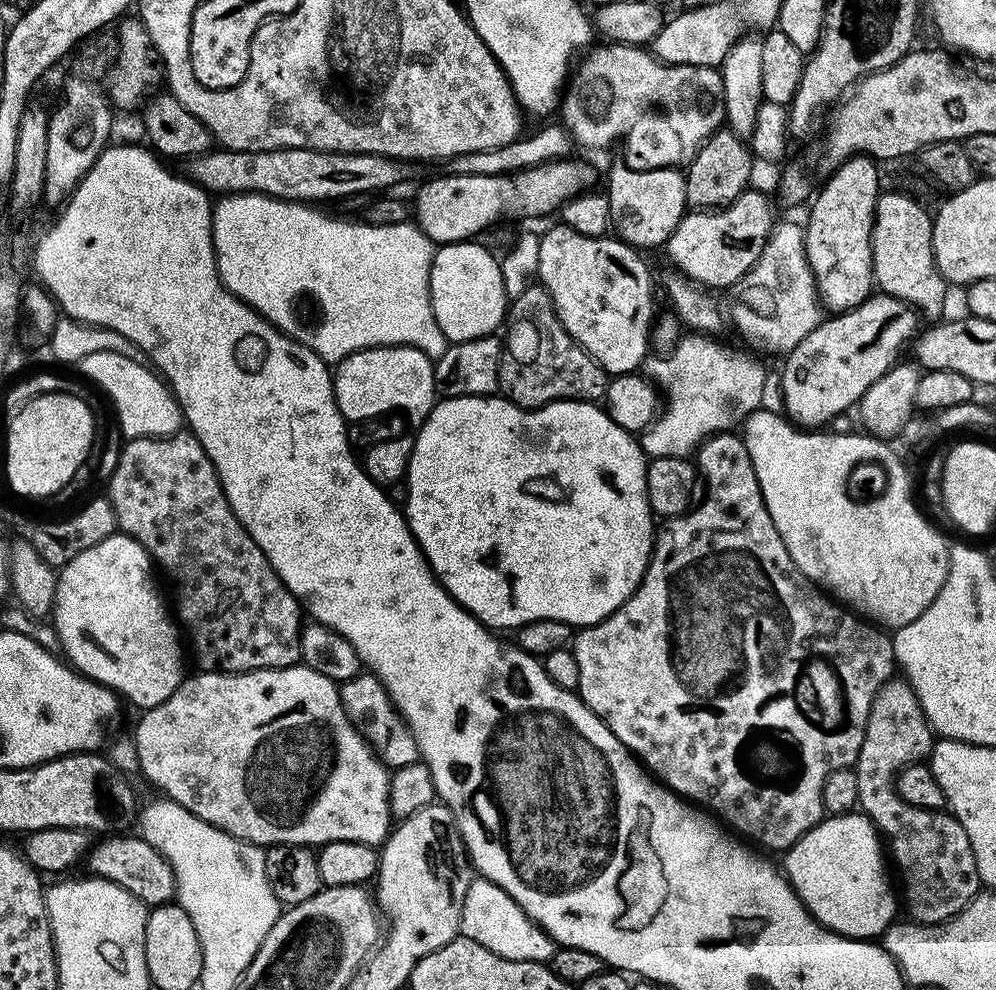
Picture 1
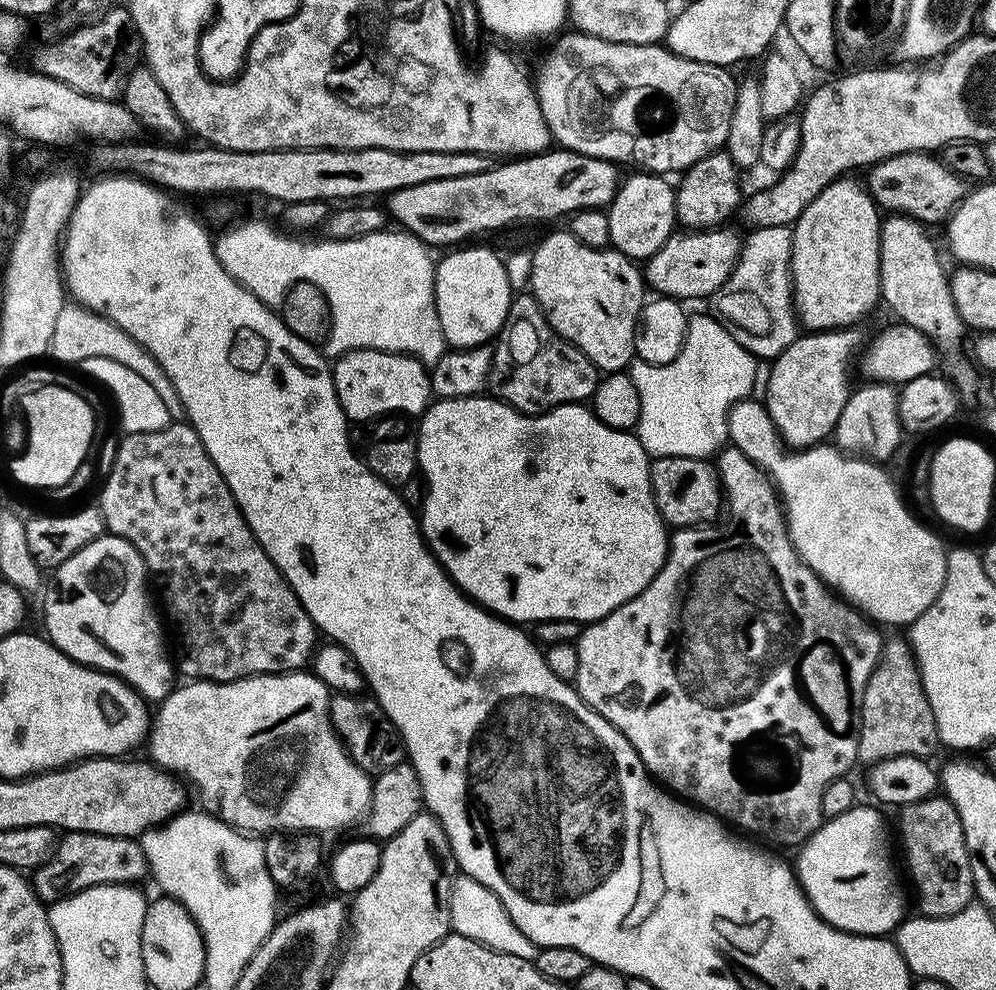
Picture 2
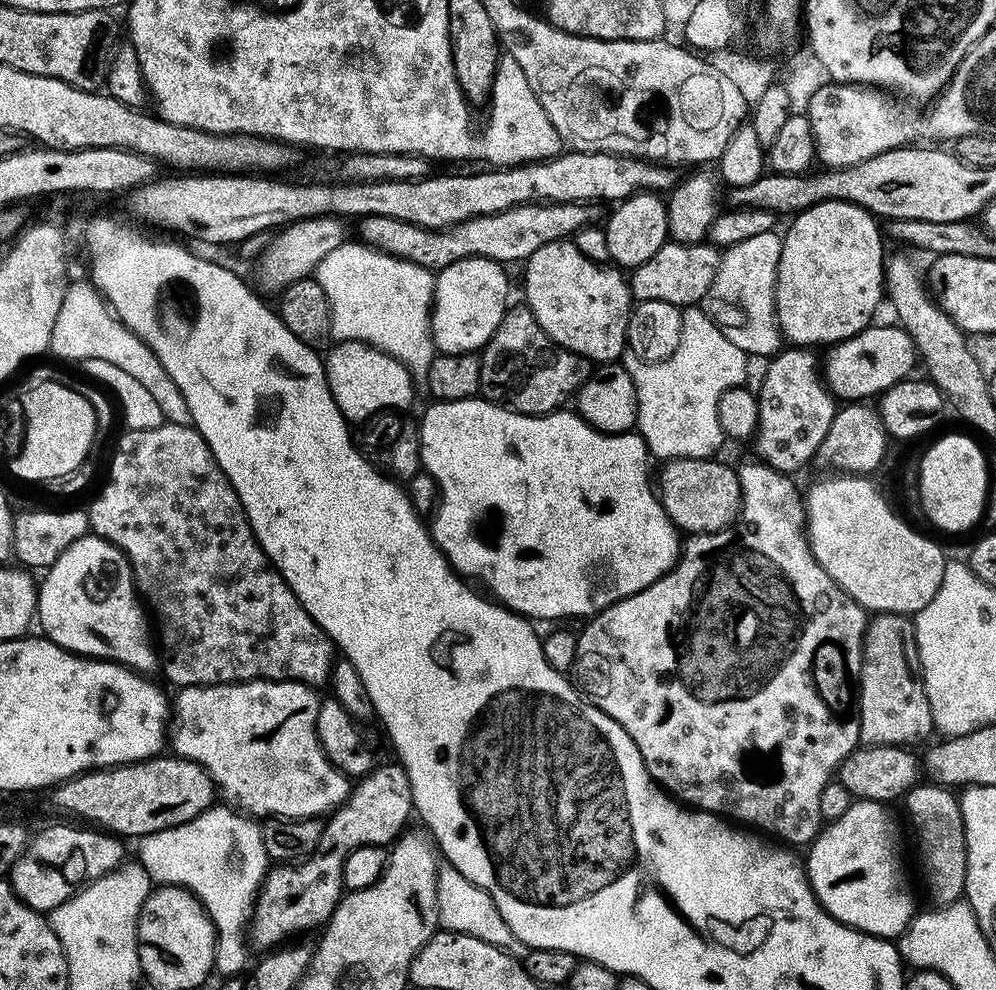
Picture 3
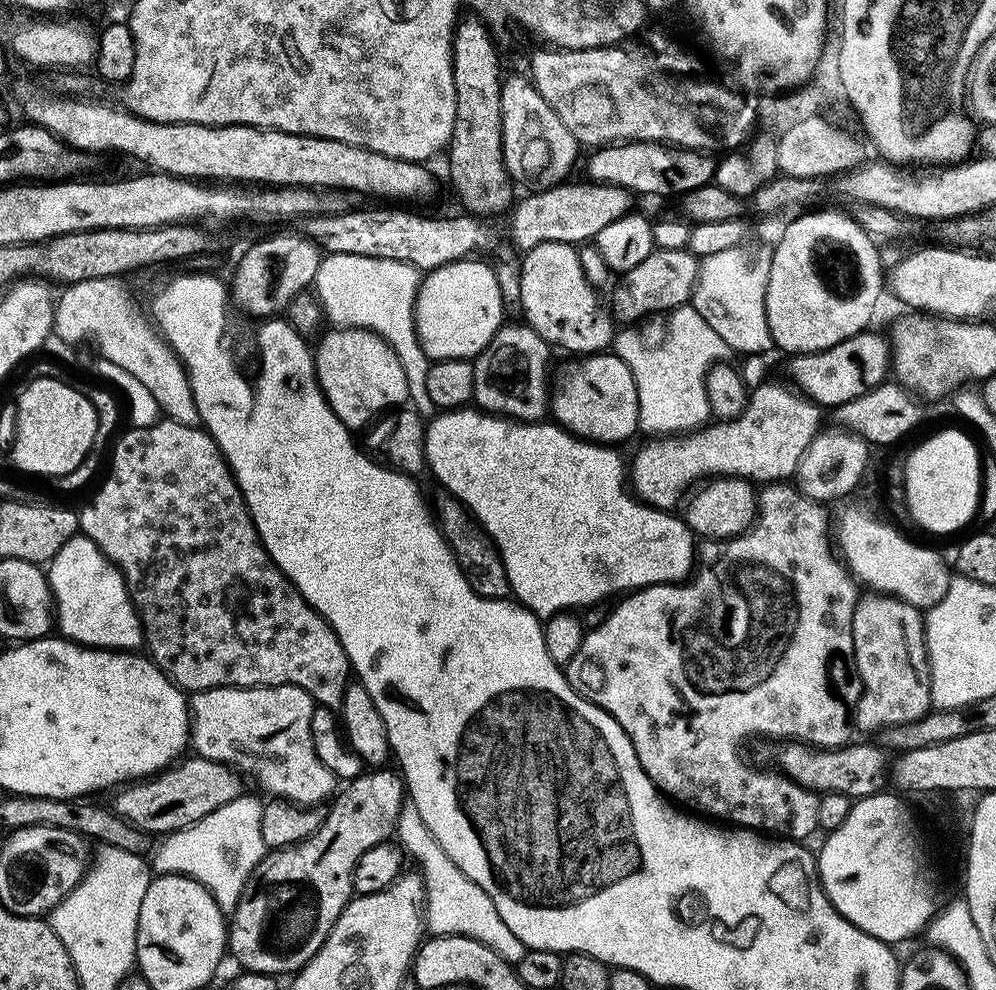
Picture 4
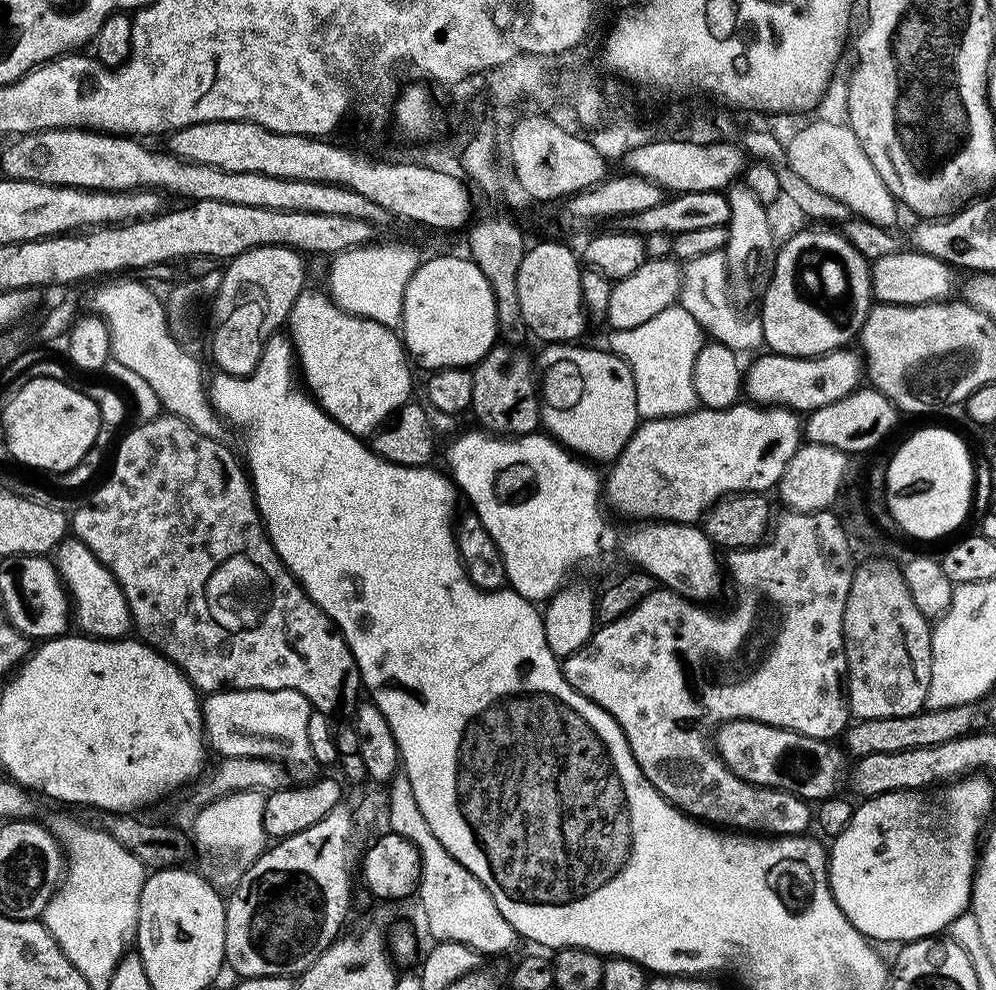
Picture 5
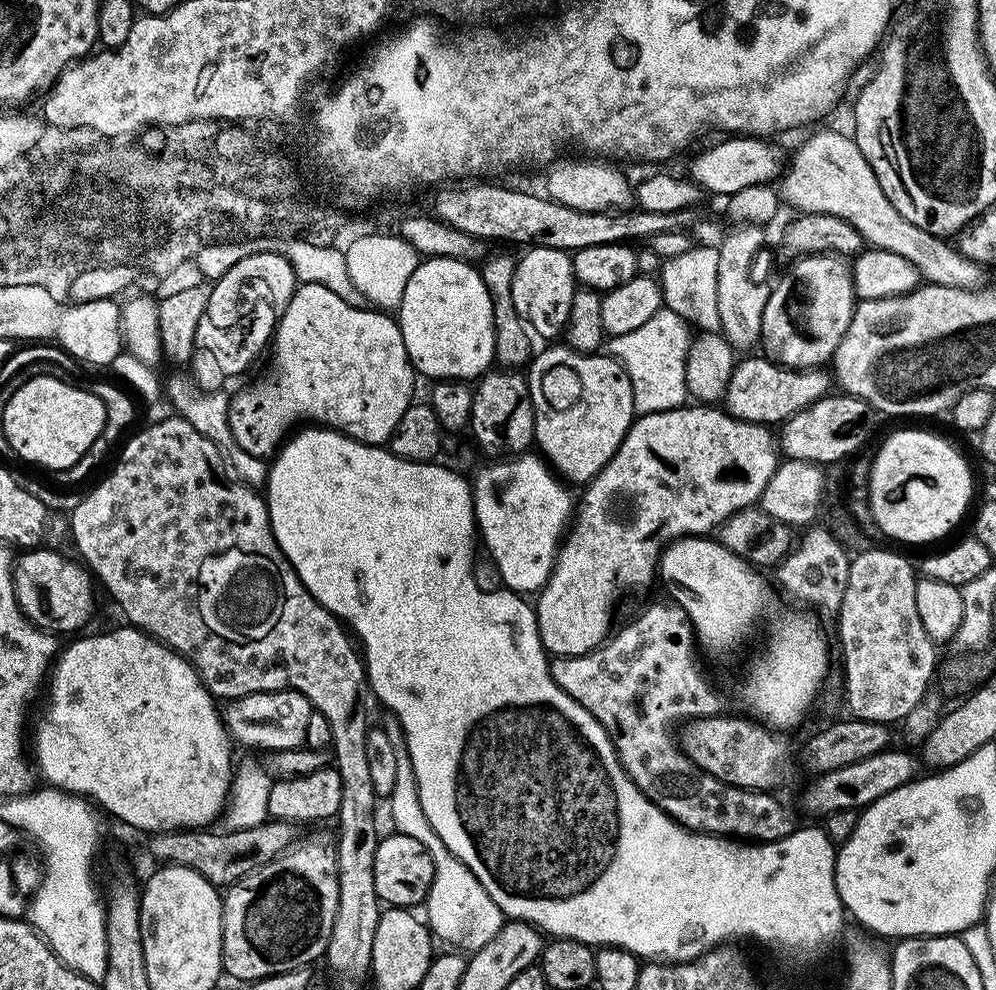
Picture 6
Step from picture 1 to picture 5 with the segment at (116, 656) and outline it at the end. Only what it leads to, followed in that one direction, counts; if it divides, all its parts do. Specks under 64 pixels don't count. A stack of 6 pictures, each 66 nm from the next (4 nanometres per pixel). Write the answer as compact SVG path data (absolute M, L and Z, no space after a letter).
M65 538L54 552L54 563L60 571L70 597L70 612L81 633L97 640L118 640L129 635L132 615L114 574L81 540Z

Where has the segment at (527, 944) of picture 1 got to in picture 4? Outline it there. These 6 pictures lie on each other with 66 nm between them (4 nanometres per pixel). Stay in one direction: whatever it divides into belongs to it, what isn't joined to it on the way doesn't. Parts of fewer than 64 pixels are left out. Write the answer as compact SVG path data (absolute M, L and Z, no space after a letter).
M405 802L398 814L398 822L394 833L399 847L409 857L416 859L415 867L424 877L424 910L426 913L426 928L432 936L469 936L494 950L503 960L515 966L524 957L525 946L502 922L502 914L494 906L490 894L482 890L442 850L440 843L430 834L430 826L422 822L422 814L411 802Z

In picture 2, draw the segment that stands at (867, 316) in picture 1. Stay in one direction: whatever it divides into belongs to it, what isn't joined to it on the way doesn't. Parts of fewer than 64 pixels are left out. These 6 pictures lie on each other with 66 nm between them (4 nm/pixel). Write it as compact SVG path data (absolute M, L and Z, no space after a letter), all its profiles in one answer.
M853 326L797 335L794 343L771 361L762 403L768 409L776 433L789 449L811 448L835 433L836 423L850 395L848 363L852 352L859 353L866 344L860 330Z

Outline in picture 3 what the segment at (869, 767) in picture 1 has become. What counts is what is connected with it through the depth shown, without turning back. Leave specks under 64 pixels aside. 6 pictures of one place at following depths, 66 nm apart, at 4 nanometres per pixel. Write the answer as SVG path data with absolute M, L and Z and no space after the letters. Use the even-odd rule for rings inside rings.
M882 612L873 615L864 631L864 661L858 685L858 711L860 713L860 744L894 744L916 746L919 740L933 735L934 725L930 702L926 698L920 655L916 645L916 625L907 615L899 612ZM917 786L903 797L902 804L908 807L908 816L916 827L916 848L920 851L920 868L924 871L924 884L932 895L932 904L943 906L955 904L964 896L968 855L964 815L955 791L944 786L923 788Z

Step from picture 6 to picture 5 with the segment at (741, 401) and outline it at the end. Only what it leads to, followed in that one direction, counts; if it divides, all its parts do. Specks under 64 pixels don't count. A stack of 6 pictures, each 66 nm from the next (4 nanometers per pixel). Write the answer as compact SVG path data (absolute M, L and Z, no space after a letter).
M845 346L834 352L821 356L783 356L769 351L768 356L760 356L753 362L742 376L742 392L753 404L789 408L797 414L807 414L822 406L830 406L830 402L838 402L838 398L846 398L846 394L855 392L862 384L862 356L859 351Z

